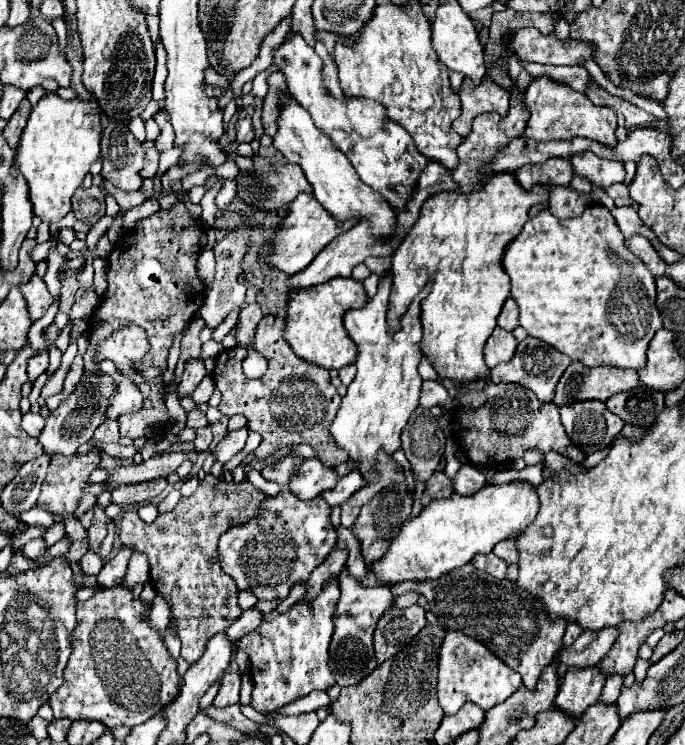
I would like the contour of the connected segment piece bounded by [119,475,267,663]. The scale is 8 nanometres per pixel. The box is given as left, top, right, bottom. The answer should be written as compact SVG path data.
M205 475L201 485L191 497L179 499L177 507L171 513L159 515L153 523L145 523L137 511L127 511L121 519L121 543L123 545L133 545L133 551L145 553L149 557L149 567L151 567L151 583L159 595L163 595L171 607L171 613L177 619L177 635L183 641L183 657L189 663L199 661L203 655L207 641L215 635L225 631L239 615L243 613L237 605L237 595L239 591L235 589L235 581L221 571L219 559L217 559L217 541L219 537L235 523L249 521L249 517L257 517L259 513L259 503L267 495L253 487L249 481L241 483L227 483L223 479L215 479L213 475Z

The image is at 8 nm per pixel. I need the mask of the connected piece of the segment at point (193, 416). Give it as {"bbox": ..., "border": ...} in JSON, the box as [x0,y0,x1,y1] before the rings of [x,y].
{"bbox":[187,409,207,429],"border":[[[199,409],[191,411],[187,417],[189,417],[189,419],[187,419],[187,425],[193,427],[193,429],[199,429],[199,427],[205,427],[205,425],[207,425],[207,417],[205,417],[205,413],[199,411]]]}

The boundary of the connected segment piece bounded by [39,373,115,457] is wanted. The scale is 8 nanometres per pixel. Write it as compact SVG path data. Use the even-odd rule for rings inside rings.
M93 373L93 375L81 377L75 393L71 393L69 399L63 401L59 405L59 409L51 411L51 415L47 417L47 425L45 425L45 429L39 437L39 445L43 447L45 455L49 455L49 457L55 457L55 455L71 457L71 455L75 455L77 447L87 443L93 437L93 431L105 419L105 411L107 411L107 405L109 405L107 401L113 393L115 393L115 385L113 385L113 379L109 375L97 377Z

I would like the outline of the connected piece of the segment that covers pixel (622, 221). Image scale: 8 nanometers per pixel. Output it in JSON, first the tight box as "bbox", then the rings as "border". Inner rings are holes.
{"bbox":[611,207,657,241],"border":[[[615,207],[615,209],[611,209],[611,215],[613,215],[617,227],[621,229],[621,233],[623,233],[625,237],[643,235],[643,237],[647,237],[649,241],[657,239],[655,235],[649,233],[649,229],[643,225],[643,221],[639,219],[639,215],[637,215],[637,211],[635,211],[633,207]]]}

